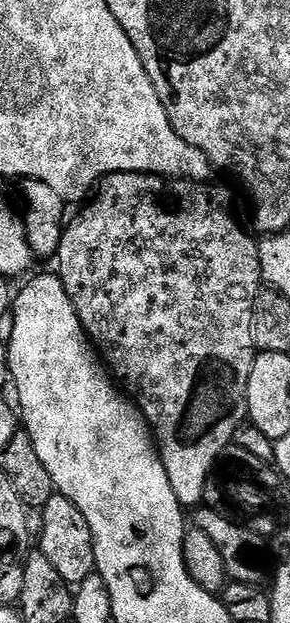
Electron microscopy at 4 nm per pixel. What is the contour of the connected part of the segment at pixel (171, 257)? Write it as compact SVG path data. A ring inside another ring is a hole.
M112 173L100 182L91 200L84 206L86 209L74 221L72 218L66 224L55 258L56 276L60 277L79 315L85 336L97 350L102 362L111 370L120 388L132 398L152 426L157 449L167 471L167 479L171 479L171 491L175 491L175 499L179 499L182 507L197 507L204 502L207 479L215 473L213 464L217 460L222 460L225 450L233 444L235 429L247 421L247 379L251 379L251 367L255 356L251 339L251 319L255 299L263 288L258 238L248 228L245 230L229 214L228 207L221 205L219 198L209 194L209 187L205 183L194 184L191 181L156 177L153 173Z

